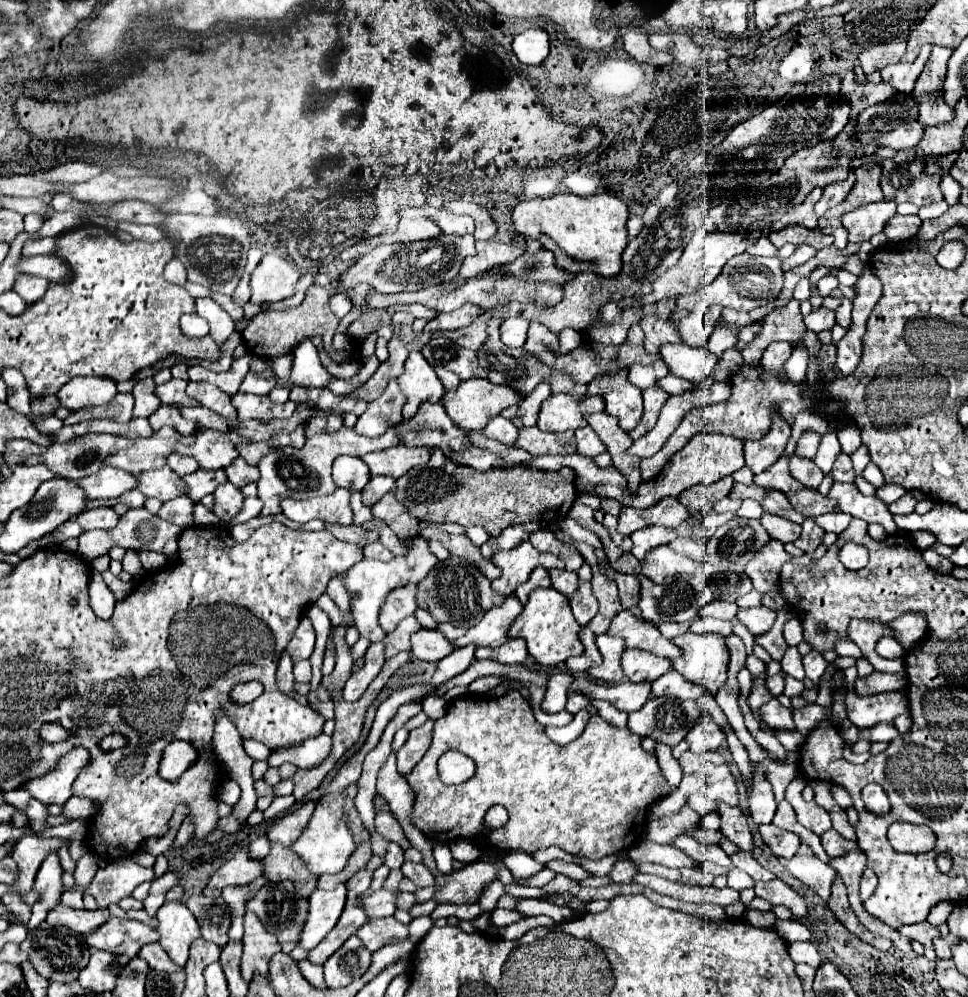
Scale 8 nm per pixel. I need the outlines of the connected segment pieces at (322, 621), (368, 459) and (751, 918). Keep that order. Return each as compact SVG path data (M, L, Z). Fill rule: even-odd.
M316 604L310 606L310 610L308 610L308 618L312 620L314 630L316 630L316 648L314 648L314 654L310 656L312 672L314 672L312 682L310 682L310 684L312 684L312 694L310 694L308 698L316 698L314 690L316 690L316 686L318 686L320 680L322 680L322 660L324 660L326 640L328 640L328 636L330 636L332 624L330 624L328 614L326 614L324 610L320 610Z
M394 446L382 452L370 452L364 454L362 460L370 468L370 476L392 476L400 478L410 468L418 464L426 464L430 460L430 448L408 448L408 446Z
M746 910L744 912L744 922L750 922L752 926L758 928L772 928L776 922L774 912L760 912L760 910Z

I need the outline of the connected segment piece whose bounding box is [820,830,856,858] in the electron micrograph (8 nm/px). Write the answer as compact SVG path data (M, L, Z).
M828 830L820 838L822 838L822 846L824 846L824 850L828 852L830 858L844 856L848 850L852 850L856 846L856 842L850 842L846 838L842 838L836 830Z

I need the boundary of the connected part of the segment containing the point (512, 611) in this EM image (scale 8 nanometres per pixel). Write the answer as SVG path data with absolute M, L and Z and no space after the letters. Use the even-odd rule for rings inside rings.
M508 596L502 606L490 608L480 624L472 626L462 638L454 640L456 646L466 646L466 644L476 644L476 646L490 646L498 648L508 640L508 628L510 624L520 616L522 604L518 598Z

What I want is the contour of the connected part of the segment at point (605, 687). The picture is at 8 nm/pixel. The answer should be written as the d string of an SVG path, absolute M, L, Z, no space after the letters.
M576 678L570 686L570 692L582 692L592 700L602 698L622 712L634 712L640 710L640 706L650 698L650 682L602 684L588 678Z

